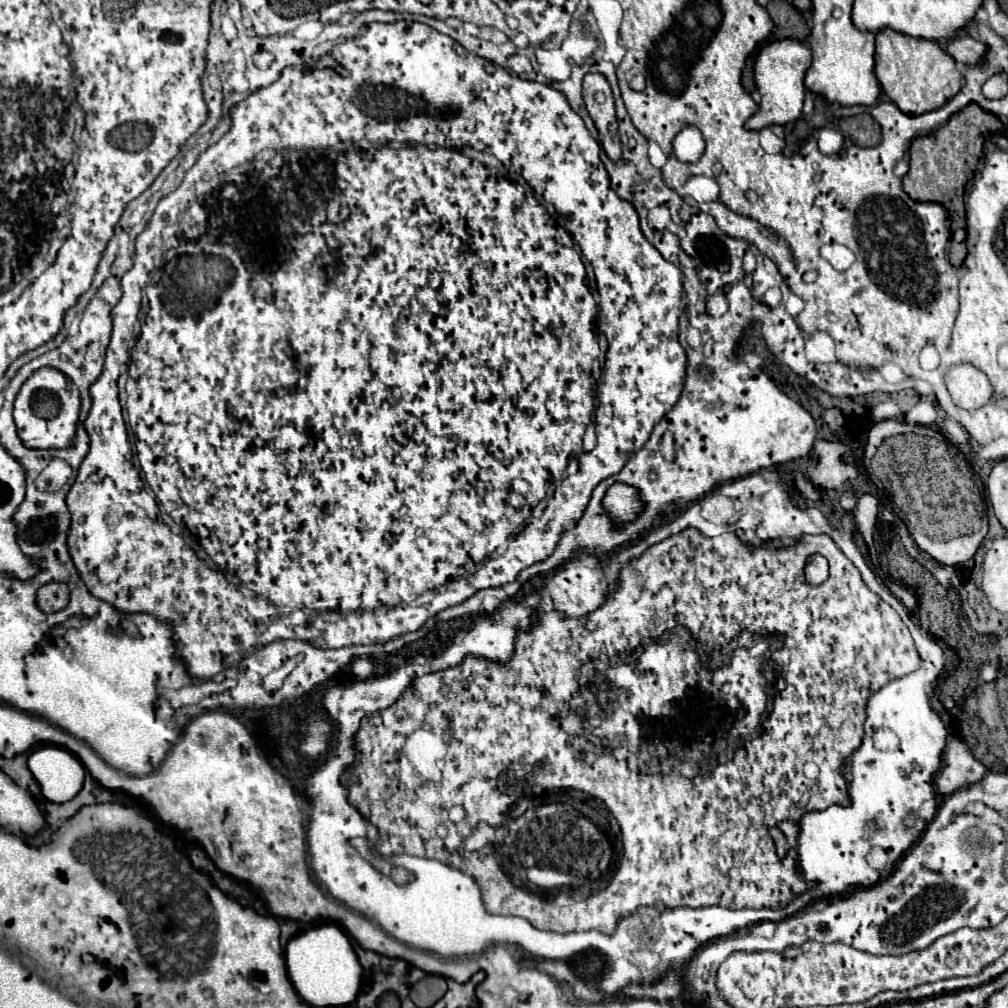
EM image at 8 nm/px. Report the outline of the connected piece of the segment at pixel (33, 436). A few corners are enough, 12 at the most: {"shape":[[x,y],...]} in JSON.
{"shape":[[38,369],[14,403],[28,449],[68,449],[80,413],[76,385]]}

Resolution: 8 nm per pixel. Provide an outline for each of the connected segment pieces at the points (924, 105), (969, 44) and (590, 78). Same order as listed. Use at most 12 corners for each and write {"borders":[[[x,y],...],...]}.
{"borders":[[[876,35],[876,77],[908,115],[964,83],[936,41]],[[968,35],[948,41],[946,51],[962,65],[976,65],[988,47]],[[584,75],[584,103],[606,155],[618,161],[612,91],[604,75]]]}

